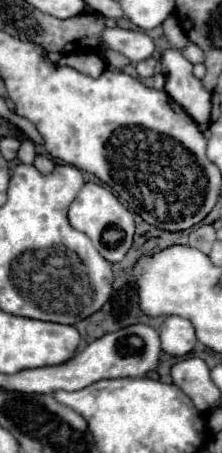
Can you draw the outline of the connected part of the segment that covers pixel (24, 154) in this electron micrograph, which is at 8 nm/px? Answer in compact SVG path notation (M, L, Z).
M23 136L23 142L21 142L21 148L19 148L17 158L19 158L21 164L33 164L33 158L35 158L35 142L29 140L27 136Z

